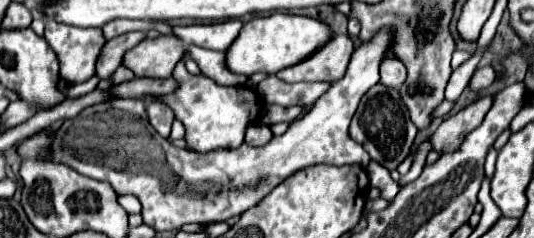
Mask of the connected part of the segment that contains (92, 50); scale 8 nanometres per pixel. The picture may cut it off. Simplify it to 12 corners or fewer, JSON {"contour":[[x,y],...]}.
{"contour":[[46,18],[44,38],[68,84],[96,74],[106,40],[100,28]]}

